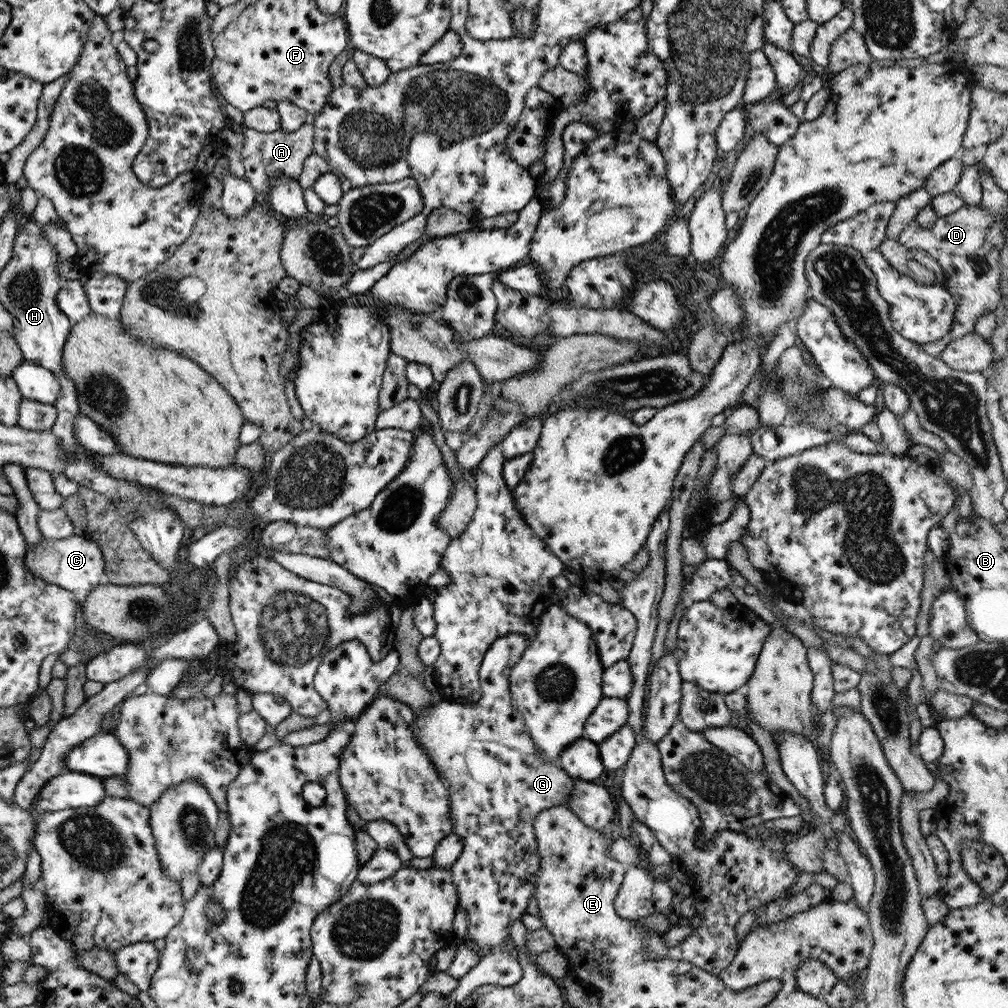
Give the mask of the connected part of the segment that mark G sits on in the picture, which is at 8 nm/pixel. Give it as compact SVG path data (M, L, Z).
M510 632L506 636L500 637L492 643L484 653L482 659L479 678L482 694L478 703L474 706L464 706L460 704L448 703L447 701L440 702L434 707L428 707L424 712L420 712L420 716L415 716L414 726L416 727L416 739L420 741L420 745L424 751L432 757L436 769L440 771L442 780L448 787L448 797L450 797L450 811L452 811L452 822L454 832L460 836L462 842L462 852L456 859L456 862L451 866L450 873L452 873L452 881L456 885L458 891L459 905L463 905L468 912L468 931L470 936L479 946L483 948L491 948L491 950L501 949L504 939L509 936L511 923L516 919L523 917L527 913L527 906L530 899L536 894L536 875L540 871L540 858L538 858L538 848L536 844L536 836L534 836L534 817L538 813L552 808L554 806L568 806L568 797L570 797L570 790L574 787L576 780L572 776L568 776L568 772L559 766L558 763L548 762L542 752L536 748L536 744L532 742L532 738L528 733L528 728L523 718L523 711L512 705L512 698L510 694L510 671L512 667L521 660L522 653L527 647L526 635L518 632Z

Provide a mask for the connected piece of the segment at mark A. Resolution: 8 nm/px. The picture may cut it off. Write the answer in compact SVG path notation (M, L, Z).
M312 119L302 124L296 132L284 132L278 130L274 132L260 132L252 128L244 130L244 145L241 149L241 162L245 168L246 180L251 184L252 194L262 192L265 194L265 203L268 206L268 177L272 173L282 173L292 179L298 180L302 172L305 158L313 152L314 148L314 125Z

